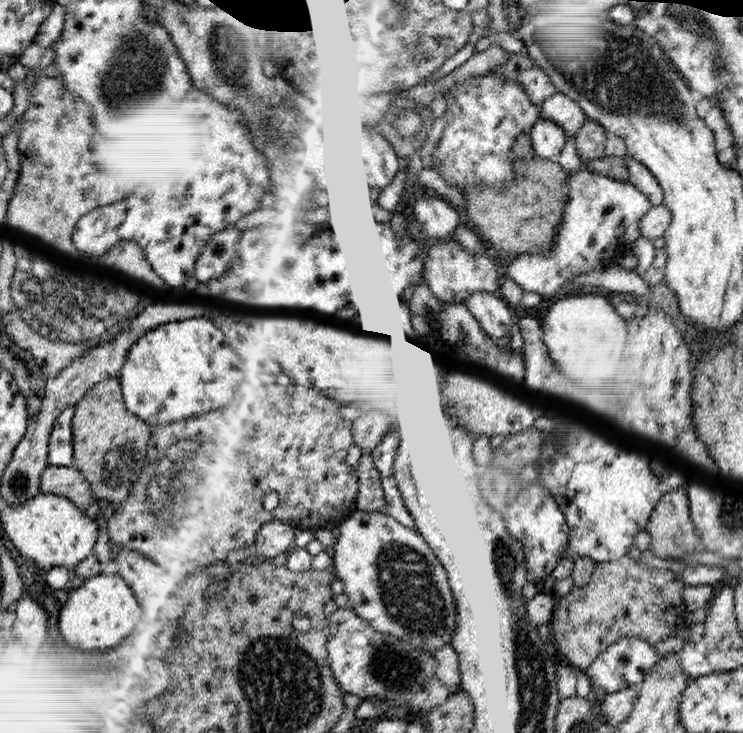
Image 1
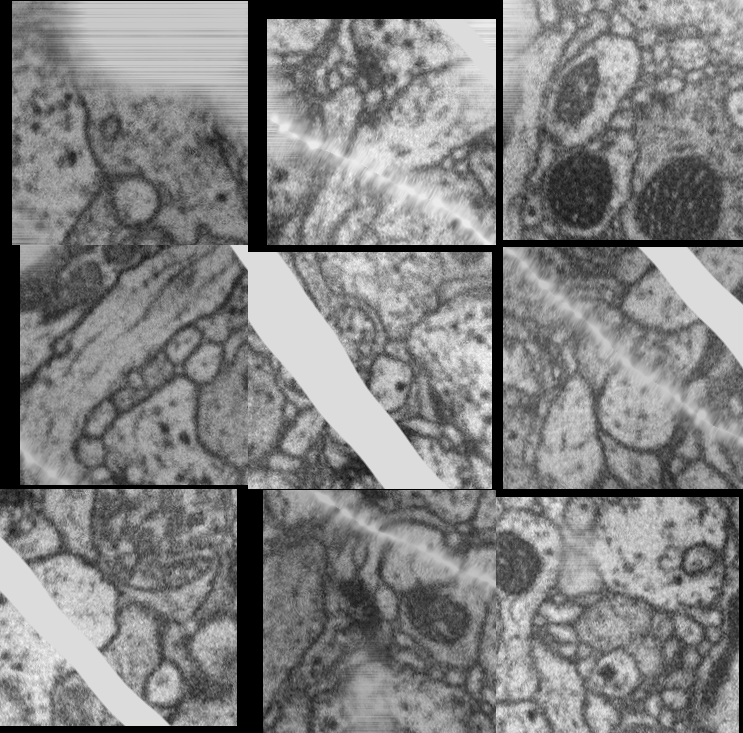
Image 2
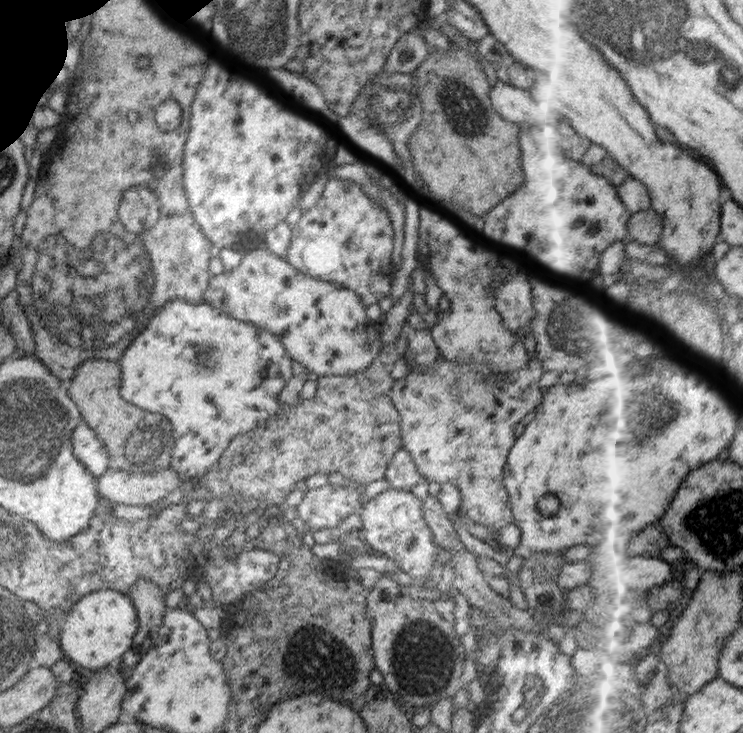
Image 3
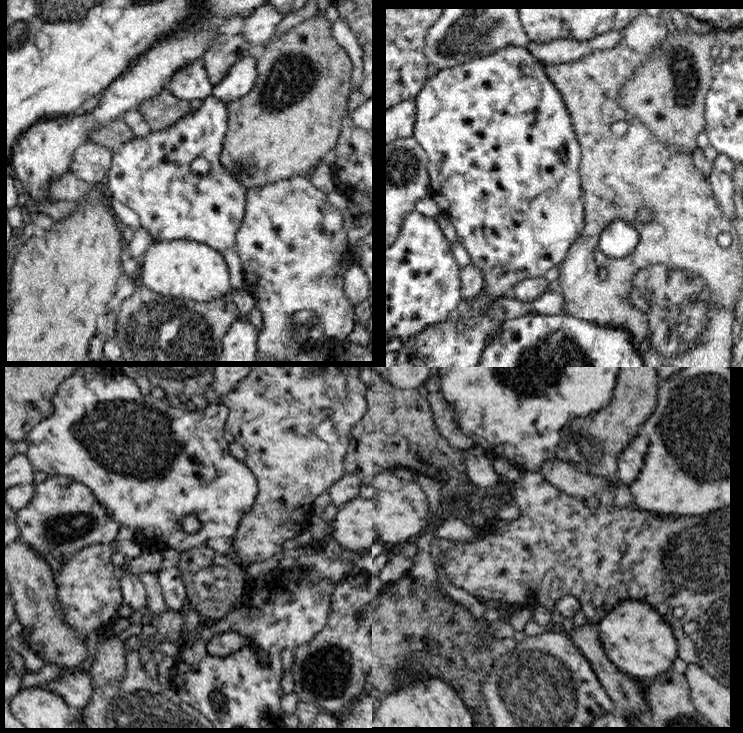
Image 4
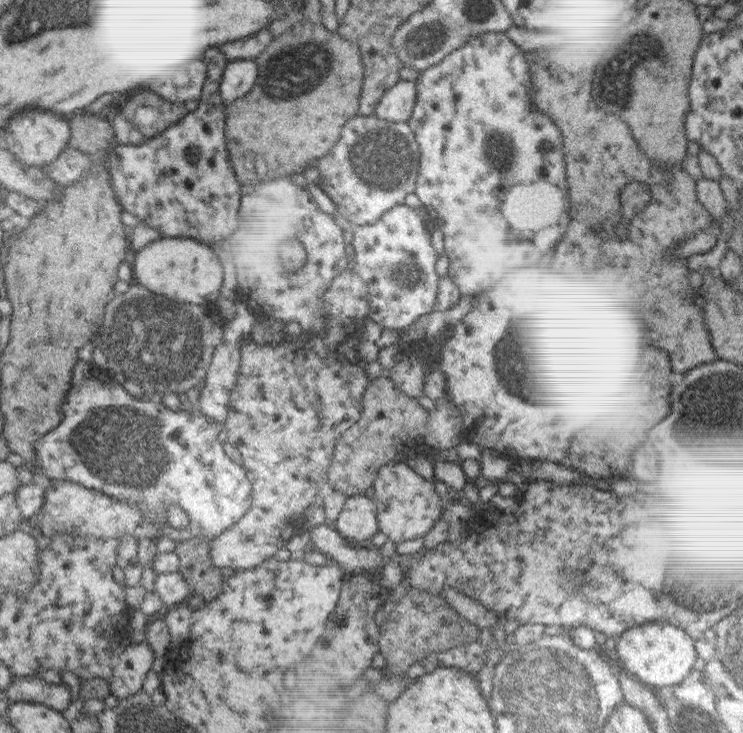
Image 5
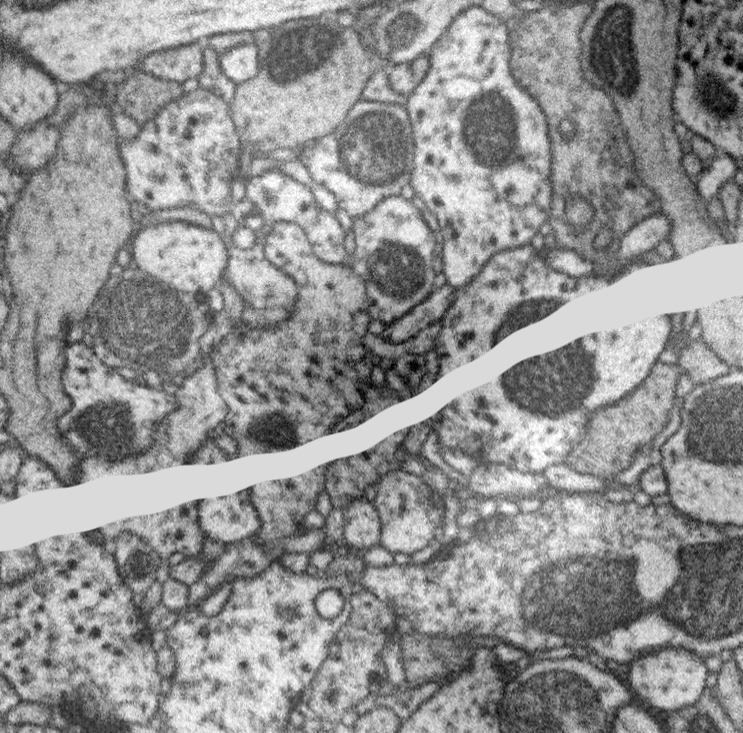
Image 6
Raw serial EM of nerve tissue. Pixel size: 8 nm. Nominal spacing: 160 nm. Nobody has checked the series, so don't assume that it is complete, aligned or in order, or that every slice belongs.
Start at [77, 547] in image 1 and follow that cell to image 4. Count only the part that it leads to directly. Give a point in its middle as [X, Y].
[714, 443]

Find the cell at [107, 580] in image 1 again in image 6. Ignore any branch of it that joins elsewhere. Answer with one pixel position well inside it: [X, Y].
[672, 679]

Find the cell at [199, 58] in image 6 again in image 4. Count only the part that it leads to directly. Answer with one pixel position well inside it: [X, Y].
[192, 84]

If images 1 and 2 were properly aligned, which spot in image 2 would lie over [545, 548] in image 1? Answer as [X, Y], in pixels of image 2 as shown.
[699, 590]

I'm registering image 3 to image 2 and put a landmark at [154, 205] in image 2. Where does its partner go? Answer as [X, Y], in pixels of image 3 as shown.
[117, 200]

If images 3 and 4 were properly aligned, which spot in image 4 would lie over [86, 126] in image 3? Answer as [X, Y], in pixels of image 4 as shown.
[681, 158]

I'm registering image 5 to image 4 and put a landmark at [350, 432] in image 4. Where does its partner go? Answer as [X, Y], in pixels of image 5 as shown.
[346, 438]

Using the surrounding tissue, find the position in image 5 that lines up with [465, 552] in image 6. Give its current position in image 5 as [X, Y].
[458, 532]

